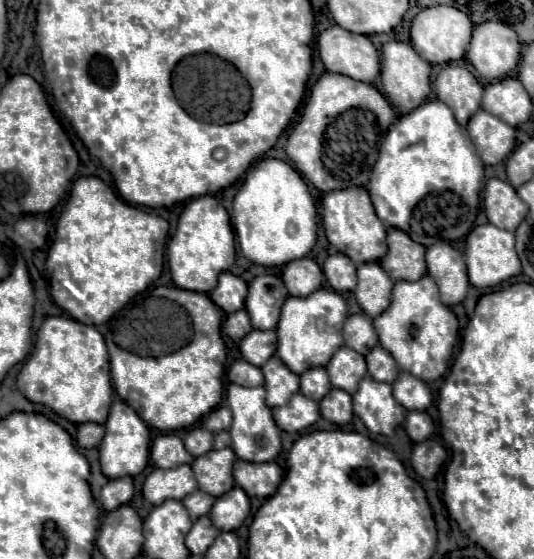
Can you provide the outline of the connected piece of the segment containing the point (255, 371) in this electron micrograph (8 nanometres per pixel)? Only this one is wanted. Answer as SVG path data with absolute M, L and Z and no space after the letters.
M239 359L231 365L229 373L227 373L231 383L243 385L243 387L257 387L263 385L263 375L259 367L253 367L251 363L245 363L245 359Z

